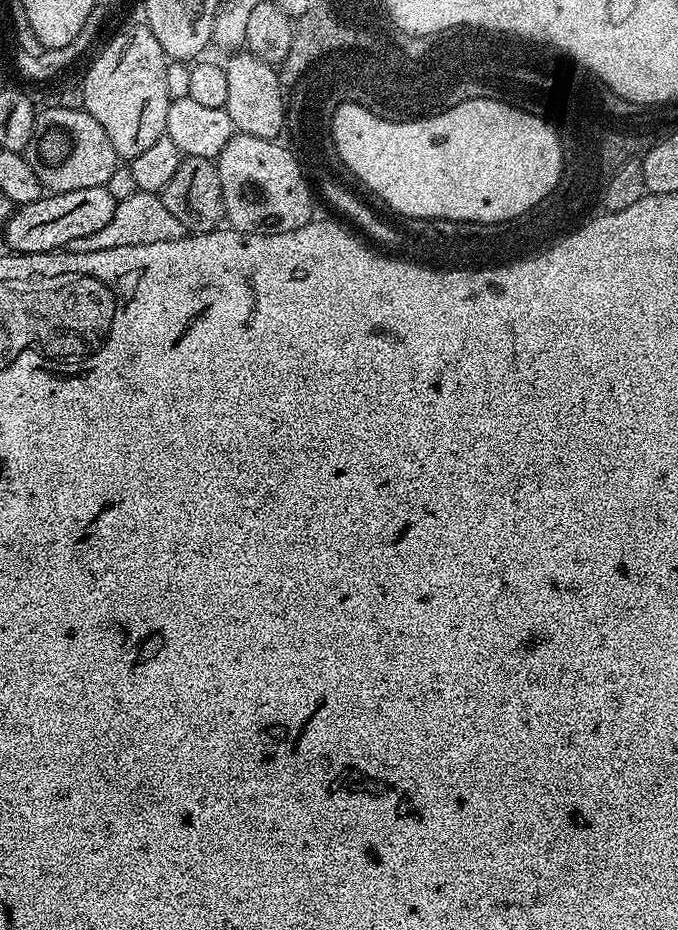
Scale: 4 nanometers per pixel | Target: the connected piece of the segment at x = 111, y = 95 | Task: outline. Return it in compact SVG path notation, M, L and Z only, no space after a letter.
M137 29L135 32L124 33L124 36L112 44L108 52L94 56L92 62L88 73L84 76L84 84L82 83L83 109L91 114L94 122L98 122L98 126L102 126L102 130L106 130L117 157L131 160L138 154L142 154L147 147L152 146L166 133L166 114L173 101L166 90L166 70L170 63L169 57L165 56L158 38L152 39L148 32Z

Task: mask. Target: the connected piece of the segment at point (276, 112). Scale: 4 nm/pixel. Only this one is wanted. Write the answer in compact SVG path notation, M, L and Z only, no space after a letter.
M239 50L227 57L227 93L224 107L234 122L236 132L245 132L254 138L276 140L286 127L286 92L281 87L279 71L273 65L247 50Z

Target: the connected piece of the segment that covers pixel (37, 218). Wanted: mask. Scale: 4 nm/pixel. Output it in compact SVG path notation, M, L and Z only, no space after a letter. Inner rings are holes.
M86 186L86 190L53 192L41 196L38 202L21 204L13 211L2 236L16 254L30 252L55 252L67 249L74 238L86 238L86 234L98 234L106 222L110 222L118 201L106 186Z

